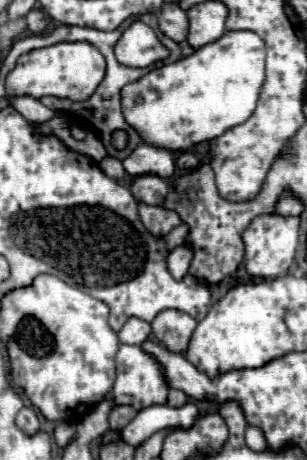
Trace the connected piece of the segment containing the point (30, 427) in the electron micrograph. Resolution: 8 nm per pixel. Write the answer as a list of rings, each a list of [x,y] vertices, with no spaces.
[[[22,408],[18,412],[18,418],[16,418],[16,424],[20,430],[24,430],[26,434],[36,434],[40,430],[40,422],[38,422],[38,416],[32,408]]]

